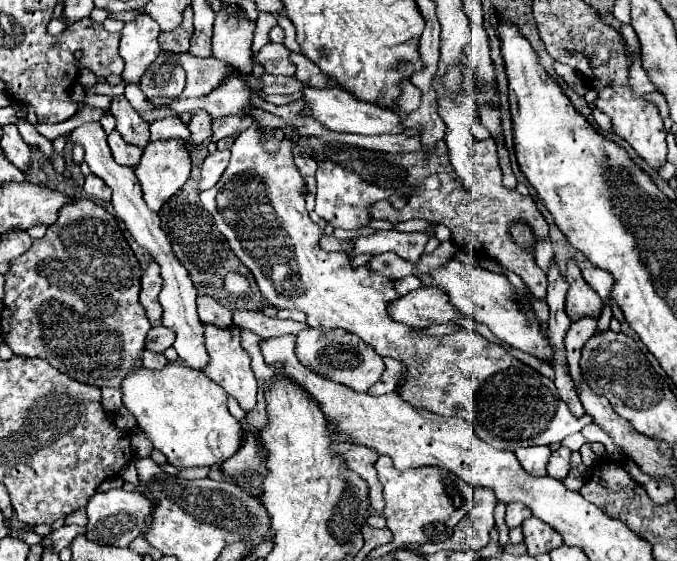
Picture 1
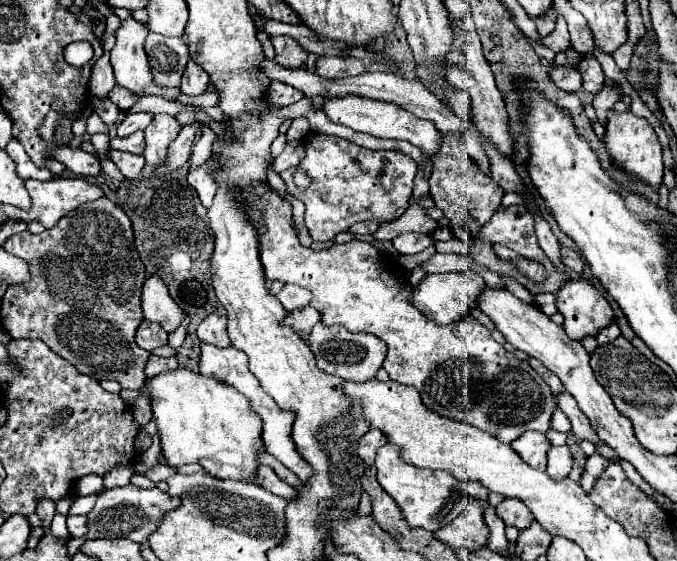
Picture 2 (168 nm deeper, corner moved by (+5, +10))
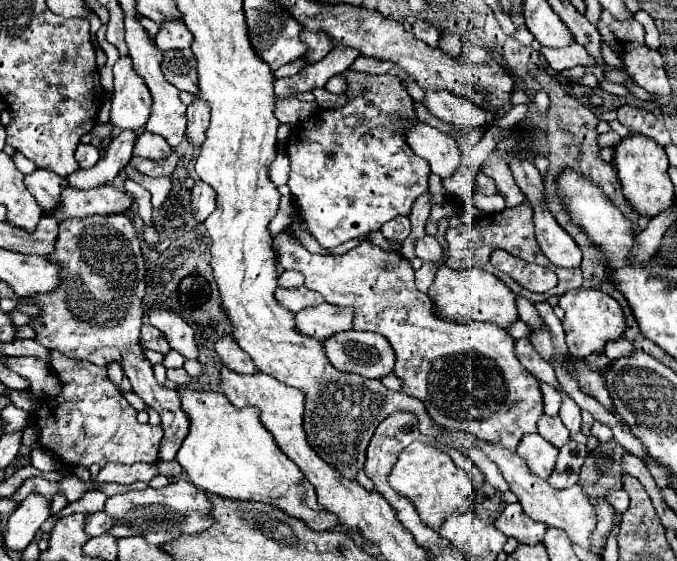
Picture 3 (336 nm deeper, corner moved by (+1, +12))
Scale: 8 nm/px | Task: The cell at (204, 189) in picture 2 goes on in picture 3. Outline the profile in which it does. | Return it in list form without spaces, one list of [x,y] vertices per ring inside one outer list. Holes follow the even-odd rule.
[[[203,180],[195,182],[193,190],[191,190],[191,206],[193,206],[193,214],[199,222],[203,222],[213,210],[215,210],[215,200],[217,194],[213,192],[213,188],[209,188],[209,184],[205,184]]]

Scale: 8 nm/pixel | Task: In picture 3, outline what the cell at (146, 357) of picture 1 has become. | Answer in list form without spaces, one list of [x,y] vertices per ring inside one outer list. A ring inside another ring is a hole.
[[[167,368],[167,378],[169,378],[171,382],[179,384],[179,386],[185,386],[185,384],[193,382],[191,376],[185,372],[185,368]]]

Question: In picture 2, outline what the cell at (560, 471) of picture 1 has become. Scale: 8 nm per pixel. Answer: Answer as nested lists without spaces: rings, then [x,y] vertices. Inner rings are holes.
[[[553,446],[549,450],[549,462],[547,462],[547,474],[553,478],[553,480],[561,480],[561,478],[567,478],[569,472],[573,468],[573,458],[569,454],[569,448],[567,446]]]

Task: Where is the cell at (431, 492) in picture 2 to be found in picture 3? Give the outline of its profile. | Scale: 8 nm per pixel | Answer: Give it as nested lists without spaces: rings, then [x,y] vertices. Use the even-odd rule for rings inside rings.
[[[423,440],[411,442],[403,452],[399,452],[395,466],[389,472],[389,484],[411,504],[417,508],[419,518],[431,530],[439,530],[439,526],[457,512],[471,510],[471,480],[465,470],[457,468],[449,454],[425,444]]]

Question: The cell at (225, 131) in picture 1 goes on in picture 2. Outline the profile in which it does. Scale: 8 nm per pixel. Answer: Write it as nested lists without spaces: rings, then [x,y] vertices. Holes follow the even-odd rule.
[[[271,82],[271,86],[269,86],[269,94],[267,94],[269,102],[273,102],[273,104],[281,104],[281,106],[293,104],[293,102],[301,100],[303,96],[305,96],[305,94],[303,94],[301,90],[293,88],[293,86],[289,86],[289,84],[283,84],[283,82]]]

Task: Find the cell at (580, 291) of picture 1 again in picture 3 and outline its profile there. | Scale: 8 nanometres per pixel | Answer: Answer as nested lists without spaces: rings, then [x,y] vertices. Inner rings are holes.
[[[577,288],[573,292],[565,292],[559,298],[559,306],[565,310],[563,318],[563,330],[565,330],[565,342],[573,356],[587,358],[591,352],[603,352],[605,344],[609,340],[621,338],[625,330],[625,316],[617,300],[613,300],[609,294],[595,290],[595,288]]]

